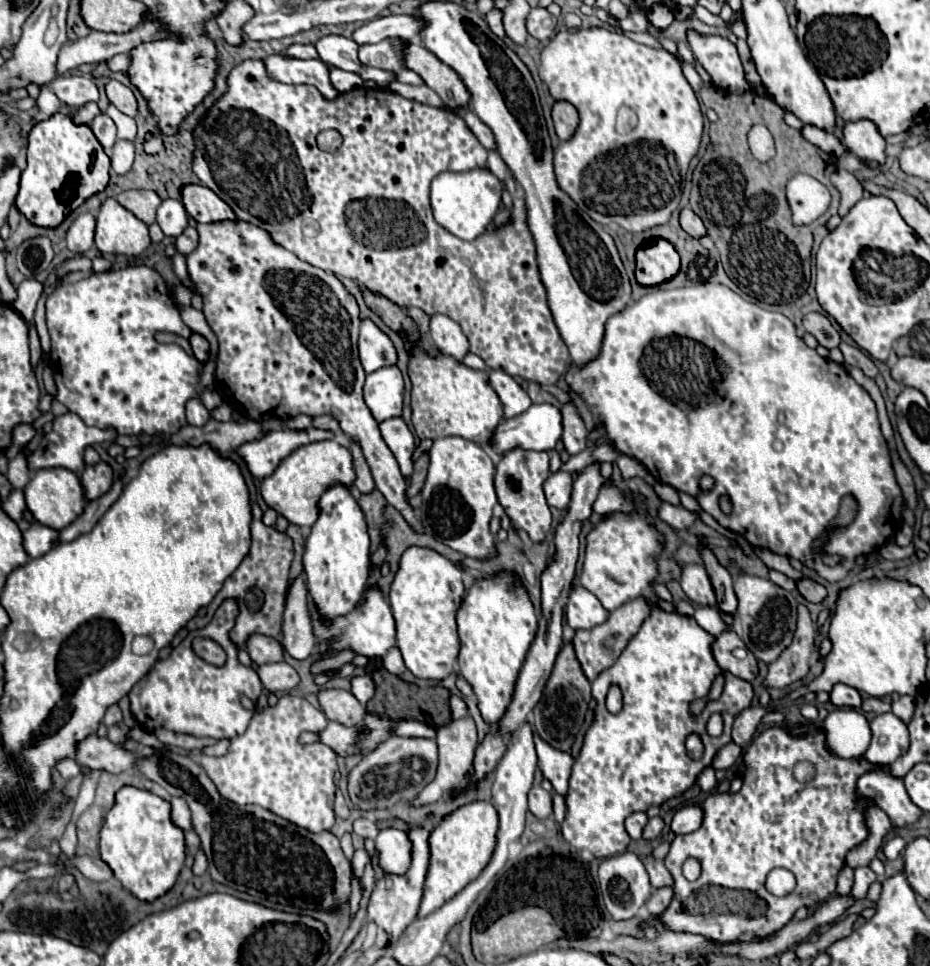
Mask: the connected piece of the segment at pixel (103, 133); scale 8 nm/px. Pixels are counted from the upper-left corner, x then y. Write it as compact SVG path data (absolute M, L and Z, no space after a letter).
M98 114L98 116L92 120L90 128L92 128L94 136L98 138L98 142L102 144L102 148L104 148L106 152L110 152L112 146L114 146L114 142L116 142L116 126L114 126L114 122L112 122L106 114Z

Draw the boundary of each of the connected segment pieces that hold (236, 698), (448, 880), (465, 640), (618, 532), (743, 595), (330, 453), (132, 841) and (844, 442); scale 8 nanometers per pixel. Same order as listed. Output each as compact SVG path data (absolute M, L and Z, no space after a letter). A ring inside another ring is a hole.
M226 600L206 628L190 632L172 650L172 654L166 660L156 662L154 668L130 690L128 694L130 708L136 722L142 728L146 730L166 728L166 730L190 734L190 736L212 736L216 740L242 736L246 732L246 726L250 724L250 718L256 712L256 706L252 710L246 710L240 704L240 694L246 694L256 704L262 692L262 682L254 672L254 668L246 668L244 664L238 662L236 646L228 638L228 632L232 630L236 616L238 616L236 602ZM196 636L216 640L228 654L226 666L216 668L212 664L206 664L202 658L198 658L192 650L192 640Z
M472 802L446 816L430 834L430 868L418 918L424 918L464 890L488 866L498 834L498 812L490 802Z
M500 570L490 578L476 580L466 590L462 606L456 612L456 622L460 634L460 674L474 688L484 720L498 724L512 700L518 672L538 628L534 606L518 574Z
M610 514L590 534L580 584L590 590L602 606L612 612L638 598L656 578L656 556L662 550L660 534L638 514Z
M740 574L734 582L734 592L738 596L738 610L736 610L736 632L746 644L748 652L752 652L758 660L772 662L780 656L780 652L790 646L796 630L796 608L798 602L794 600L792 592L776 586L768 578Z
M322 440L322 442L310 442L300 448L296 448L290 456L286 456L278 468L262 480L260 492L264 502L274 508L280 516L284 516L290 524L296 524L300 528L310 528L318 518L318 498L326 488L332 484L354 484L354 466L352 466L352 454L346 446L334 442L334 440Z
M124 786L100 832L100 856L136 898L152 902L166 894L184 864L184 832L170 822L170 804L148 790Z
M706 282L706 284L700 284L700 286L692 286L692 288L658 290L656 294L646 294L640 300L628 304L622 312L610 316L610 320L606 322L606 332L604 332L604 340L602 340L602 346L600 346L600 354L594 360L590 360L588 364L584 364L580 368L574 366L574 370L568 370L566 372L566 384L570 386L572 392L576 392L588 404L594 420L604 428L604 434L608 436L608 440L612 442L616 452L622 452L622 454L638 460L640 464L644 464L648 468L648 472L658 482L668 484L668 486L672 486L678 492L686 492L686 494L696 496L698 504L708 514L712 514L714 520L720 526L724 526L724 528L728 528L732 532L742 534L754 548L766 548L766 550L772 550L776 554L784 554L784 556L796 558L796 560L804 562L806 566L814 568L828 582L842 580L850 572L850 568L854 566L854 558L858 554L868 554L874 548L882 546L900 528L900 506L902 506L904 500L902 500L900 488L898 488L896 478L894 478L888 444L886 444L886 440L884 440L884 436L880 432L876 404L870 398L870 394L860 384L856 384L852 380L852 376L844 370L844 366L840 366L840 364L836 364L836 362L832 362L828 358L818 356L818 352L808 348L802 338L796 340L796 328L784 314L770 312L770 310L764 310L764 308L760 308L756 304L750 304L750 302L742 300L736 292L732 292L724 284ZM704 474L708 474L708 476L712 476L716 480L714 490L708 496L702 496L700 494L700 486L698 486L700 476L704 476ZM846 494L852 494L856 498L858 514L856 514L854 522L848 528L836 530L830 536L830 542L826 544L826 552L828 554L840 554L844 558L844 562L840 562L838 566L824 566L820 562L820 558L816 558L812 554L812 550L810 550L812 548L812 540L816 536L820 536L822 530L826 528L826 524L838 514L840 500ZM720 496L728 496L730 498L730 502L732 502L732 512L730 514L724 514L720 510Z

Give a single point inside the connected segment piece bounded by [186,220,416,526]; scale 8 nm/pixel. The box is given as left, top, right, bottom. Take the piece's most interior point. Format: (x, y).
(288, 332)

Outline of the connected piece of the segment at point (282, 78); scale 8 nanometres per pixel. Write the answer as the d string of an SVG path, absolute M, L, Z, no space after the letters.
M282 54L268 56L264 60L266 72L270 78L282 84L312 84L320 90L321 94L328 100L339 95L328 78L328 68L322 60L296 60Z

